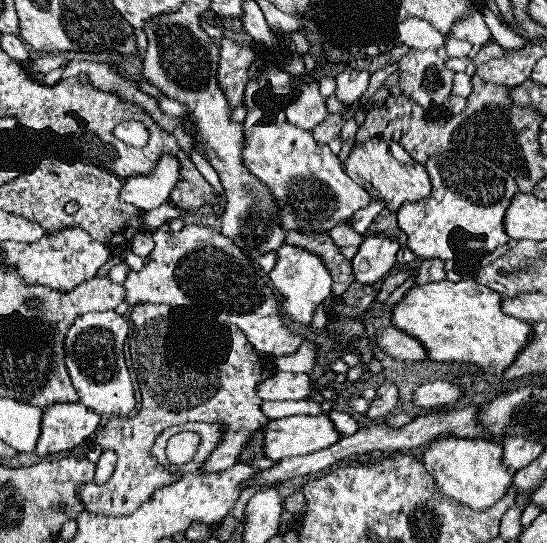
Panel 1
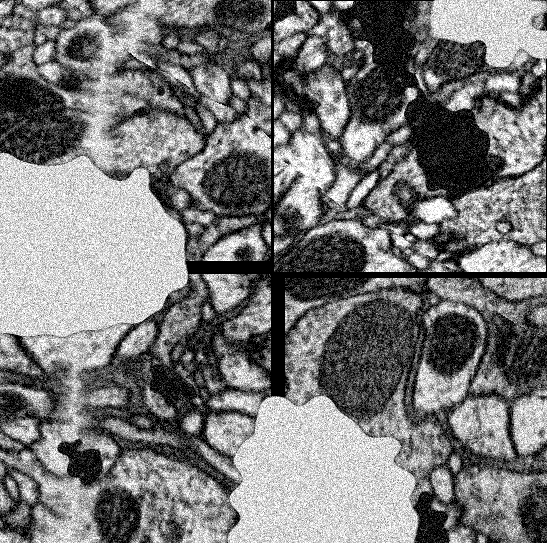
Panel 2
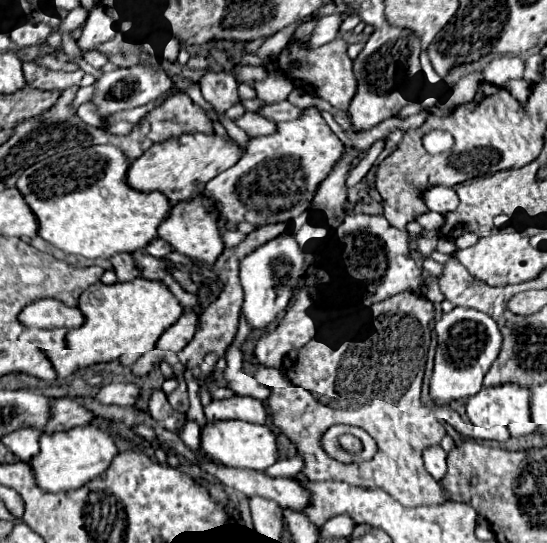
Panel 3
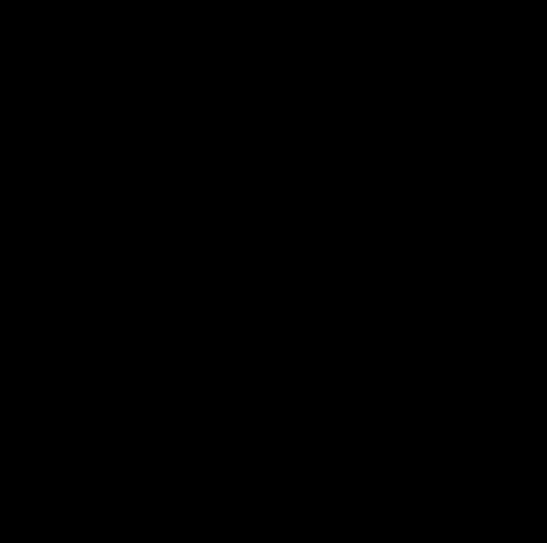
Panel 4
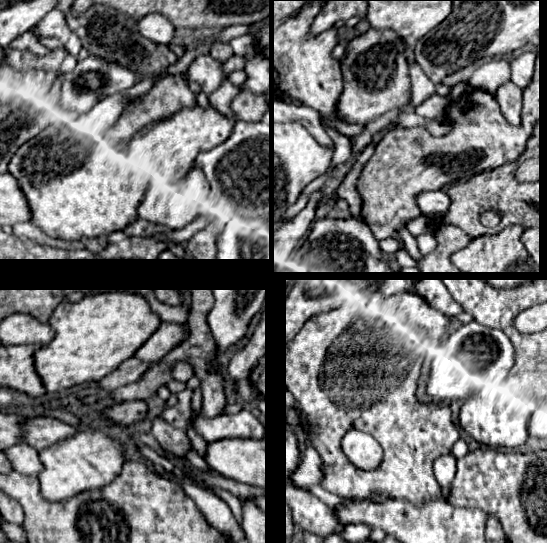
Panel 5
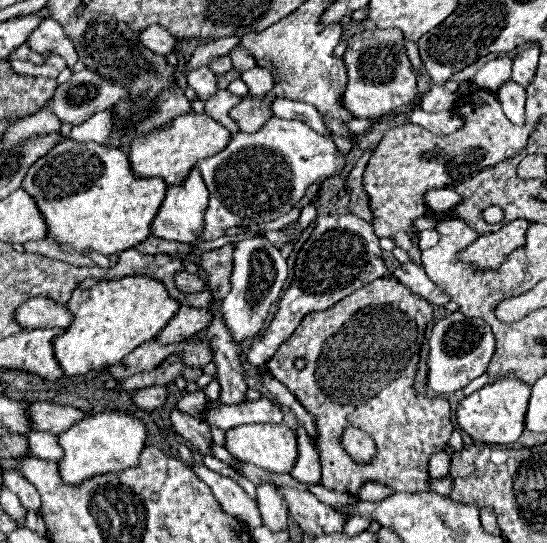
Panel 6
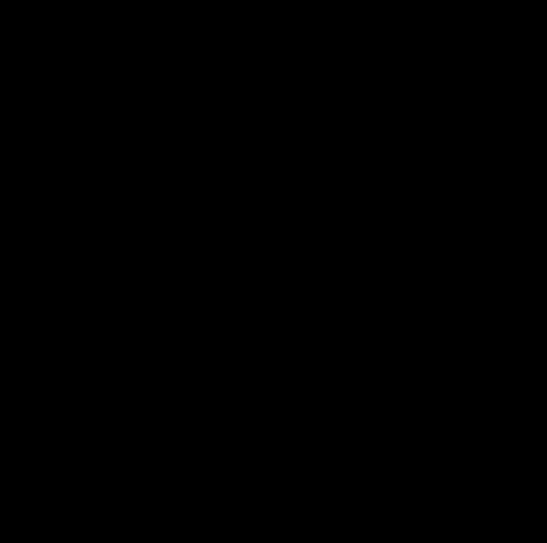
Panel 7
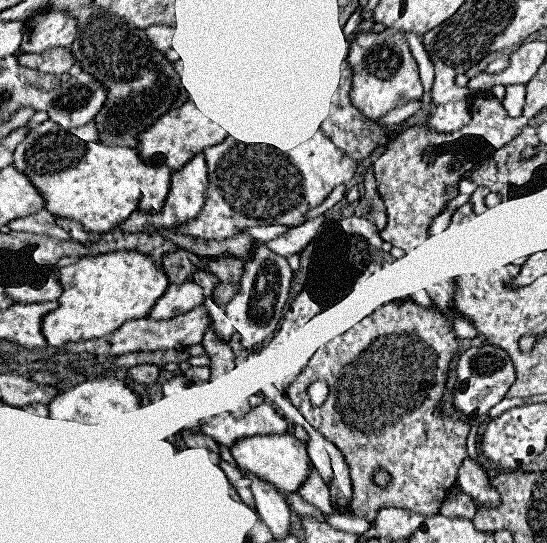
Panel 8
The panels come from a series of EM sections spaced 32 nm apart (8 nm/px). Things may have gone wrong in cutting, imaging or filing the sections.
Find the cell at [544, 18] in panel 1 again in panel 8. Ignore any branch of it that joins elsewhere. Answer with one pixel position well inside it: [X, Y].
[5, 36]

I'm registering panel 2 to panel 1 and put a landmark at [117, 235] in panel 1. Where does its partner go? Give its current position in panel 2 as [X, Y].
[452, 246]

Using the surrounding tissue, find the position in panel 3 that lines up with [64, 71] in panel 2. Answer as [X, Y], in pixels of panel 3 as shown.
[105, 110]

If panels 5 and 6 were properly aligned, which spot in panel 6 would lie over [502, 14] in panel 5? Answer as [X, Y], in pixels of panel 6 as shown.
[504, 10]

